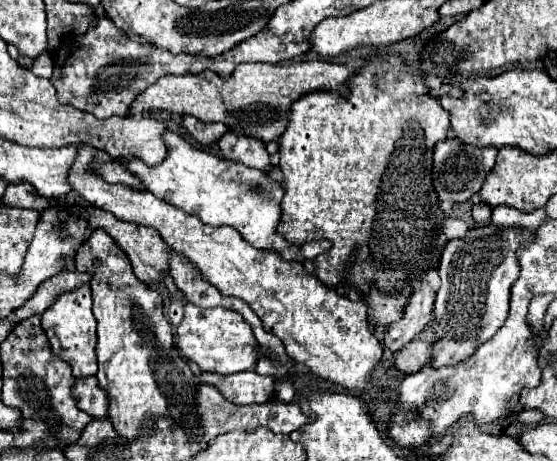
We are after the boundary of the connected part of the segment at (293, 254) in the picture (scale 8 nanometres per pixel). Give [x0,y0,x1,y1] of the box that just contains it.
[120,132,330,262]

